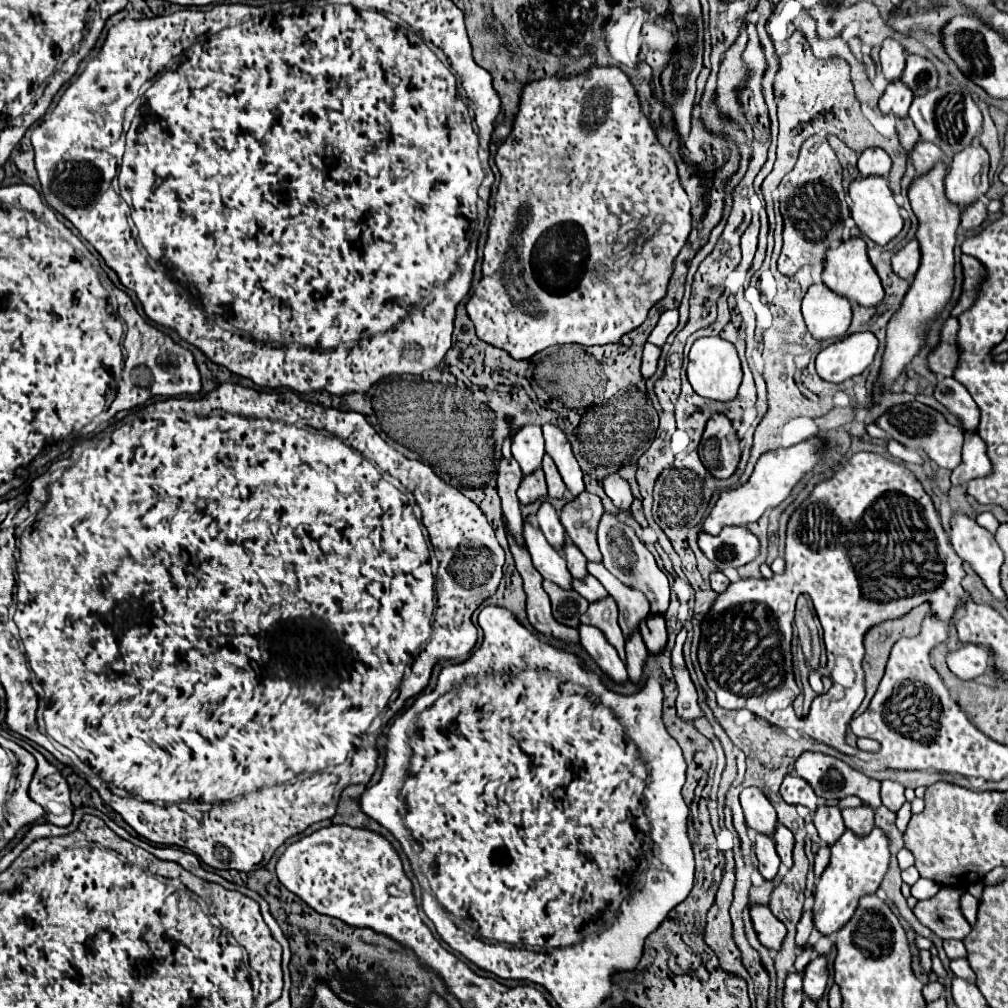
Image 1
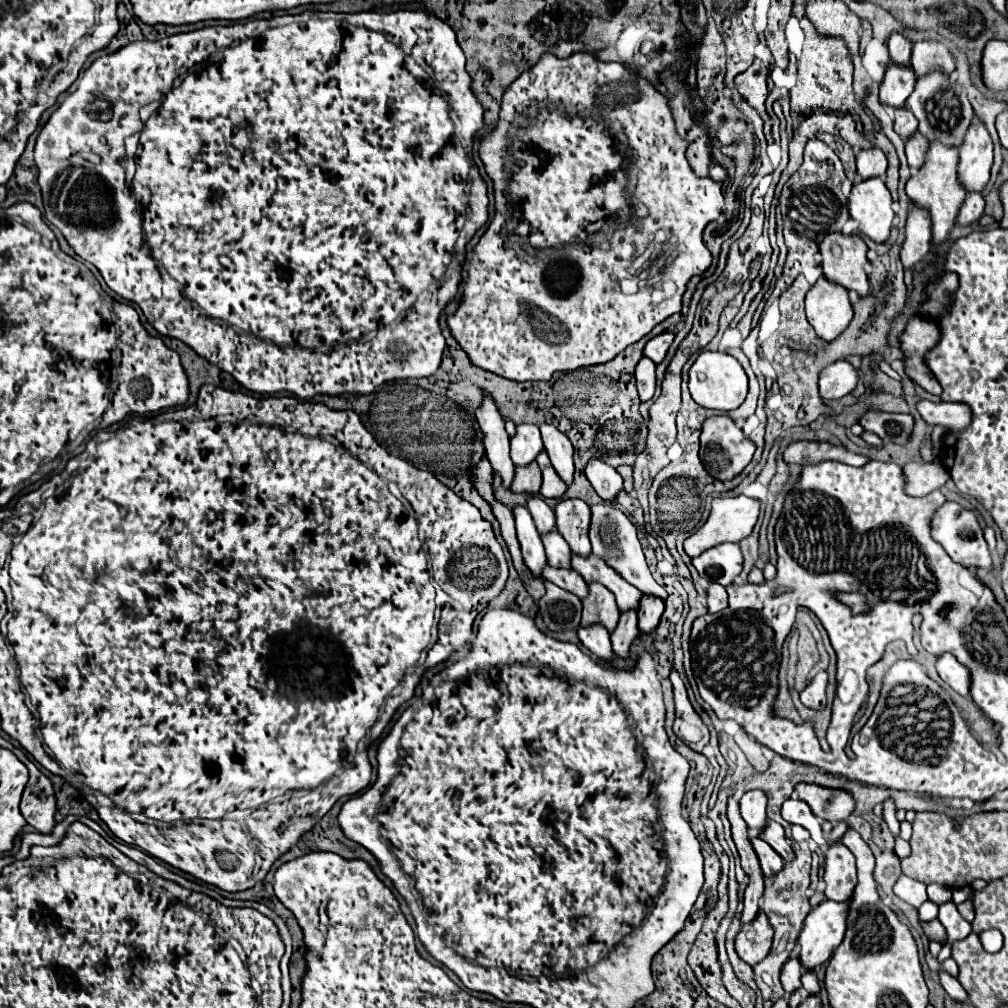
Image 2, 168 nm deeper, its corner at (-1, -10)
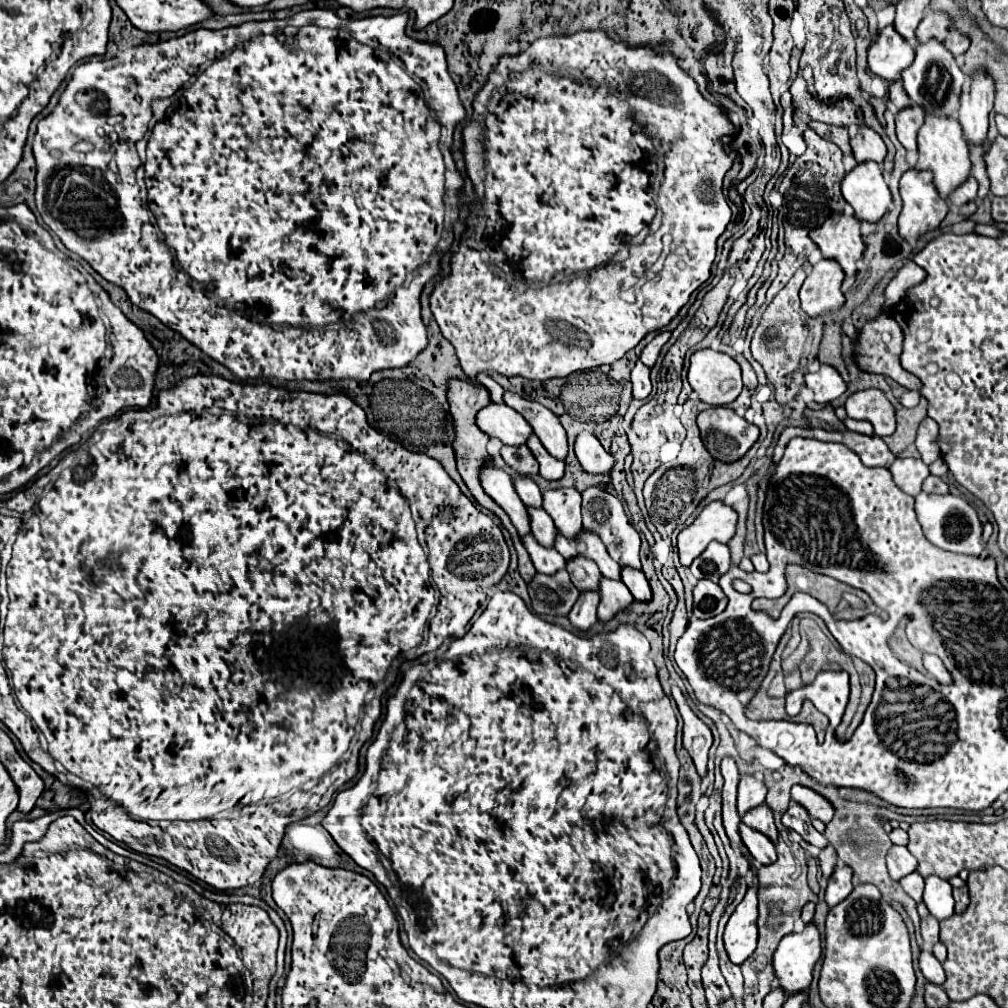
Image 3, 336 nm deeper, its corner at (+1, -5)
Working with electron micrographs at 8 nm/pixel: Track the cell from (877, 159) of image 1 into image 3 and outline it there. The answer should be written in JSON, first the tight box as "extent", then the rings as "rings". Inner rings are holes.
{"extent":[851,127,887,163],"rings":[[[859,127],[857,135],[851,137],[851,147],[857,163],[863,163],[863,161],[883,163],[887,153],[883,139],[871,127]]]}

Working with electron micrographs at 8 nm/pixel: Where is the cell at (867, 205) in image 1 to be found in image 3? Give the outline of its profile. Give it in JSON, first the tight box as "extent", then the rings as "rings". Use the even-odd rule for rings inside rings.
{"extent":[841,161,891,221],"rings":[[[867,161],[851,169],[841,183],[845,201],[855,209],[861,221],[879,221],[891,203],[891,191],[875,161]]]}

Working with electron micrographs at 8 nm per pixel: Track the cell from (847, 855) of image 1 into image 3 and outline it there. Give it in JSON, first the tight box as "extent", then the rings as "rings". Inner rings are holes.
{"extent":[773,923,821,993],"rings":[[[813,923],[805,925],[801,933],[785,935],[773,955],[773,973],[777,985],[787,993],[803,993],[811,985],[811,973],[821,957],[821,933]]]}

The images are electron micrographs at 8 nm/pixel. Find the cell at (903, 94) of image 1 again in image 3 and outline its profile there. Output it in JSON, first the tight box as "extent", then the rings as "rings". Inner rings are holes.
{"extent":[867,25,913,81],"rings":[[[893,25],[879,29],[867,49],[869,69],[885,81],[901,79],[901,71],[911,65],[913,57],[913,47],[895,31]]]}

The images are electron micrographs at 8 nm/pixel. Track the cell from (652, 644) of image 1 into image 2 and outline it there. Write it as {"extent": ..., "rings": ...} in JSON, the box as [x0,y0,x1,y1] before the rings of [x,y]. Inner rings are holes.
{"extent":[639,594,665,634],"rings":[[[643,594],[641,606],[639,606],[639,630],[641,634],[651,634],[657,630],[661,616],[665,612],[665,604],[659,598]]]}

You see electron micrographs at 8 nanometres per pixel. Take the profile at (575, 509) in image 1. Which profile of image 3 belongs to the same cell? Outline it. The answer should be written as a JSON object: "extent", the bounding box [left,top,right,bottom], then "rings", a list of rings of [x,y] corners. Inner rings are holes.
{"extent":[543,489,581,537],"rings":[[[577,489],[543,491],[543,509],[551,515],[555,527],[567,537],[575,537],[581,525],[581,493]]]}

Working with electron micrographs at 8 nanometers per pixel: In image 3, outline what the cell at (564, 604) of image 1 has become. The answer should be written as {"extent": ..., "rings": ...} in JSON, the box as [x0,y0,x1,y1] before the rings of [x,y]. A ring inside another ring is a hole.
{"extent":[529,569,579,615],"rings":[[[567,569],[555,575],[537,573],[529,581],[529,597],[539,615],[567,615],[579,597],[579,589],[571,583]]]}

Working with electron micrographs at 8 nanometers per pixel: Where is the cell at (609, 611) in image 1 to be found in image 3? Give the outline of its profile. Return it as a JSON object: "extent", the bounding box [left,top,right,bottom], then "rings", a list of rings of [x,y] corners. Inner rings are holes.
{"extent":[567,557,601,593],"rings":[[[575,557],[567,561],[567,571],[571,575],[573,585],[583,593],[583,591],[599,591],[599,579],[601,571],[599,567],[587,559],[587,557]]]}

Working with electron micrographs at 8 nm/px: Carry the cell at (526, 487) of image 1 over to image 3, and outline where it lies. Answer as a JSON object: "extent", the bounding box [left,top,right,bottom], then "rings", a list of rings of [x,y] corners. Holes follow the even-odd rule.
{"extent":[501,445,539,475],"rings":[[[525,445],[523,447],[501,447],[501,457],[511,469],[515,469],[521,475],[539,473],[539,463],[533,459],[531,451]]]}

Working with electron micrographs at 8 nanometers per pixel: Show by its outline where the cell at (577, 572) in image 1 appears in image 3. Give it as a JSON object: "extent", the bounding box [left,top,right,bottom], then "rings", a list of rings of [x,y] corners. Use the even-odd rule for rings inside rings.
{"extent":[527,507,557,547],"rings":[[[527,507],[527,515],[531,519],[531,533],[543,547],[553,547],[557,537],[557,527],[551,523],[551,517],[539,507]]]}

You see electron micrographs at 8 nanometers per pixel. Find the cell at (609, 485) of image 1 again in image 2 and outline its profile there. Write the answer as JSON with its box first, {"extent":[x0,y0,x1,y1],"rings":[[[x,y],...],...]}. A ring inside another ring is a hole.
{"extent":[585,460,623,504],"rings":[[[591,460],[585,468],[587,480],[595,488],[595,492],[609,504],[617,500],[617,494],[623,490],[623,480],[617,474],[617,470],[603,460]]]}

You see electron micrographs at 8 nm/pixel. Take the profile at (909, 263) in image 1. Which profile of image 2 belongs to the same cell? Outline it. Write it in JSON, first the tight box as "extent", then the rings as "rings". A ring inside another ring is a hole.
{"extent":[901,206,931,270],"rings":[[[909,206],[907,238],[901,246],[901,262],[905,270],[913,270],[931,250],[931,220],[929,212],[917,206]]]}

